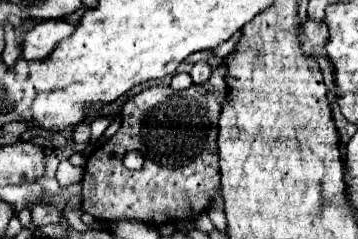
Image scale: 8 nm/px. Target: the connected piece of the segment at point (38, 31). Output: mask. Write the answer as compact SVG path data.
M42 20L34 28L30 28L22 42L22 58L26 60L42 60L48 58L52 46L58 40L64 40L72 34L74 26L64 20Z

